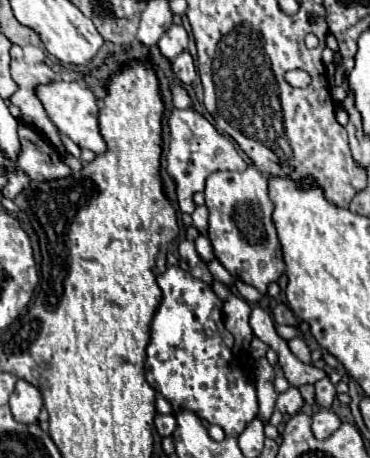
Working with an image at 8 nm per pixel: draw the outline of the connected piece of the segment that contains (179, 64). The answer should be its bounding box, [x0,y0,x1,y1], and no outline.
[173,52,197,86]

